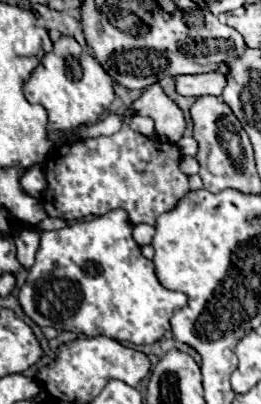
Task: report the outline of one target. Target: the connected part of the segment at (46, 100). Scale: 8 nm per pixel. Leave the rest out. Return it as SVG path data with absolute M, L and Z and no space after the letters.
M61 36L53 50L41 60L31 78L25 84L25 98L29 102L41 104L49 114L47 128L51 132L71 132L79 126L89 126L99 122L109 104L113 102L113 80L103 72L101 64L81 48L73 38Z

